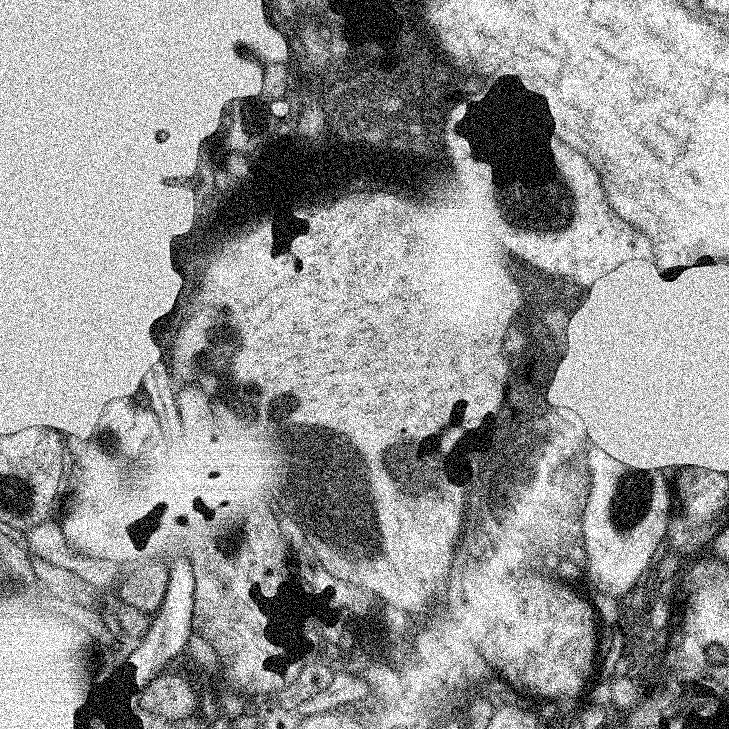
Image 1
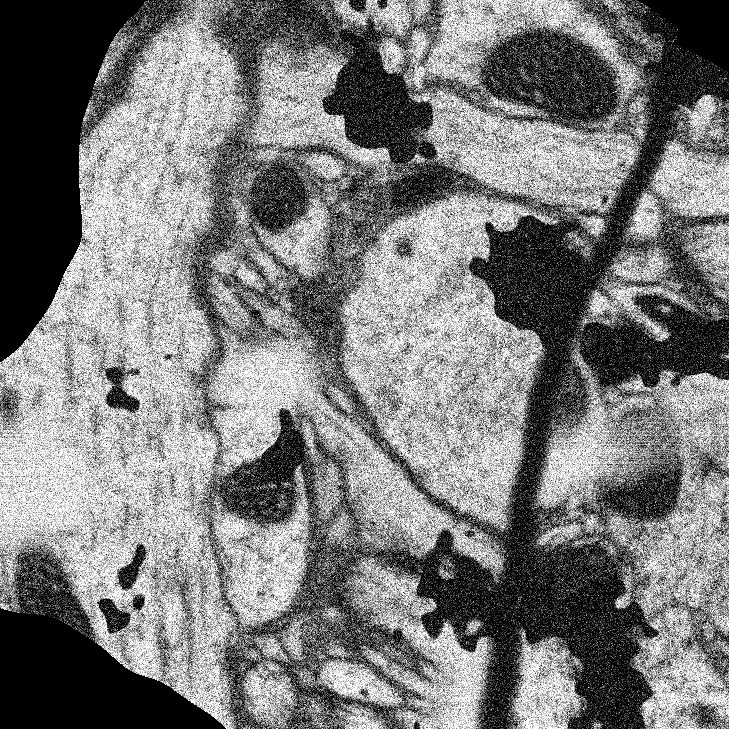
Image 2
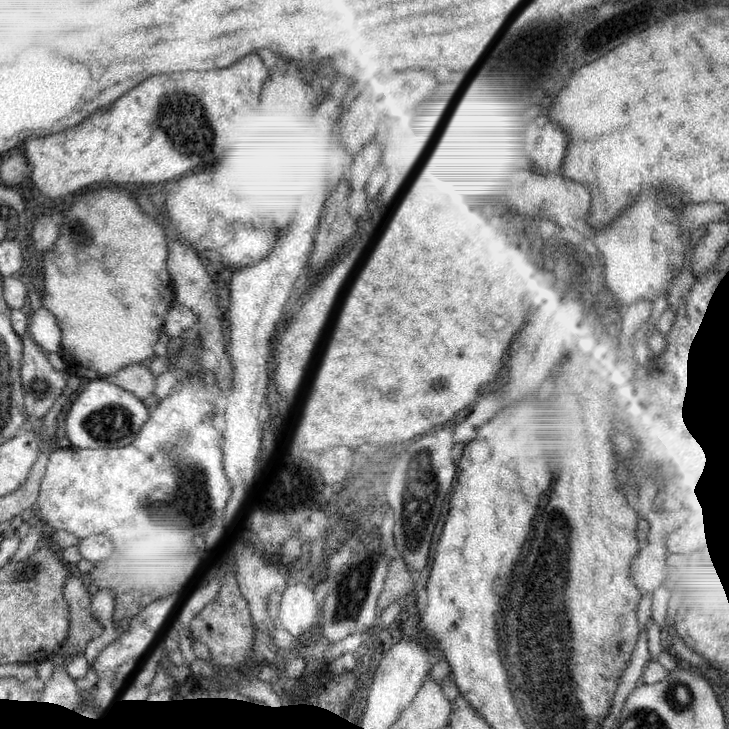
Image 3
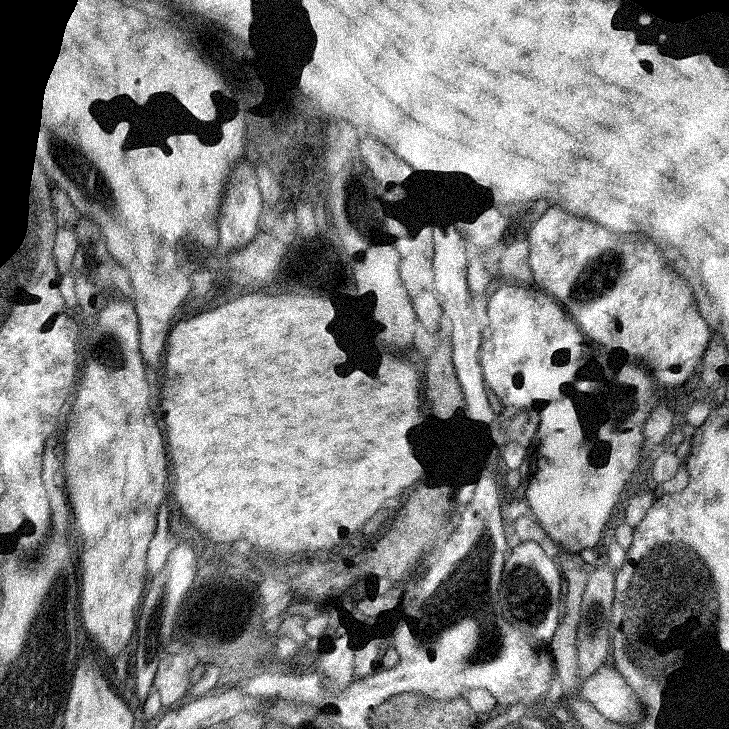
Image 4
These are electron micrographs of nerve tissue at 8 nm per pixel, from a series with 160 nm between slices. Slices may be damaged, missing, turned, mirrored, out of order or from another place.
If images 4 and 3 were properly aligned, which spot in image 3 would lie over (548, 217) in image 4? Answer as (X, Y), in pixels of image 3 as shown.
(257, 64)

